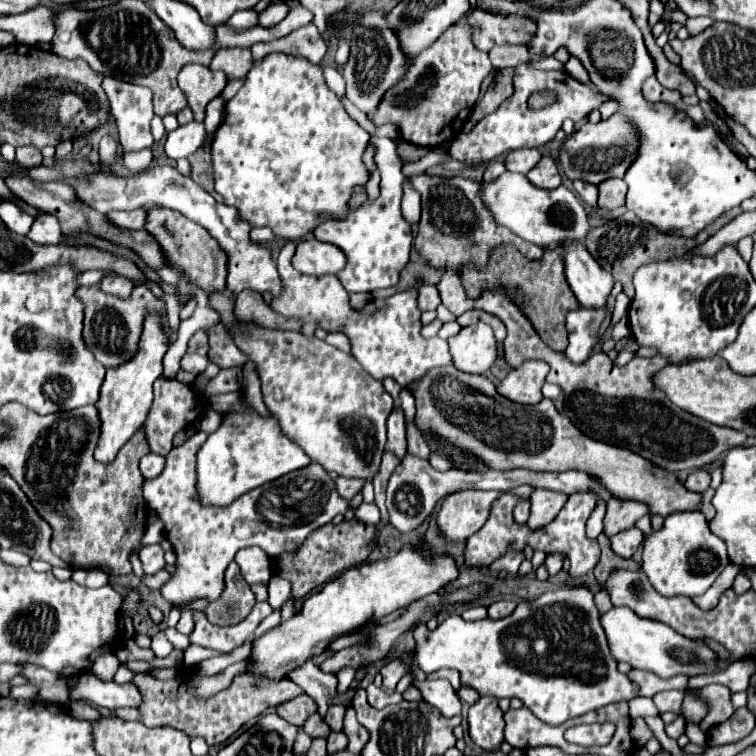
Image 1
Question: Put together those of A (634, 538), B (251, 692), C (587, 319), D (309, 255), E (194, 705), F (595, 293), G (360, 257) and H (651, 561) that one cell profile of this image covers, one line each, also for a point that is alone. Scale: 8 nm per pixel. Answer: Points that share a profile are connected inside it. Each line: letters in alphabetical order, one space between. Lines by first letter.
A
B E
C
D
F
G
H

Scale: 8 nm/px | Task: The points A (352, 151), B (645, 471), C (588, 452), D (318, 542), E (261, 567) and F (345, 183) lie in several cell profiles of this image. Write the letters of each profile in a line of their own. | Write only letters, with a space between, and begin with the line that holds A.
A F
B C
D
E

